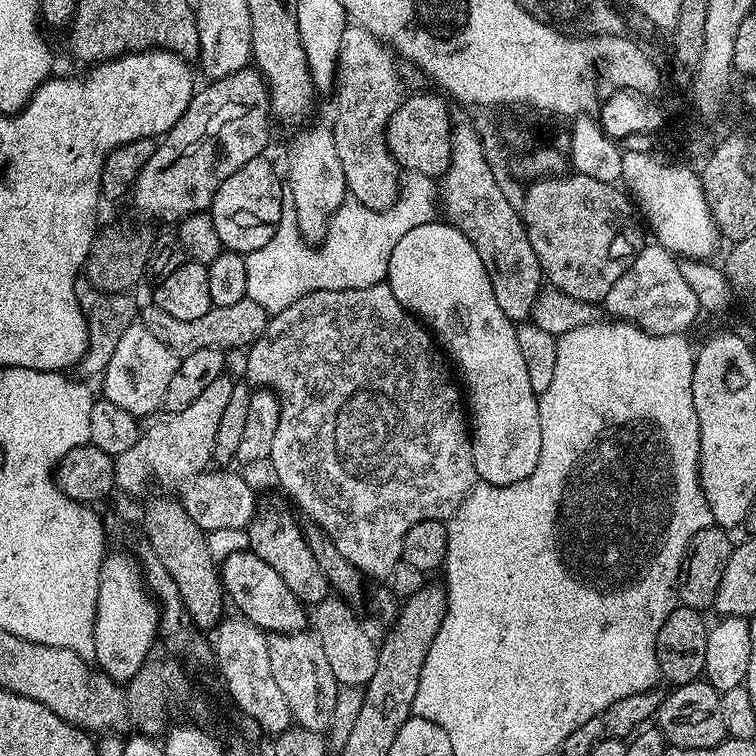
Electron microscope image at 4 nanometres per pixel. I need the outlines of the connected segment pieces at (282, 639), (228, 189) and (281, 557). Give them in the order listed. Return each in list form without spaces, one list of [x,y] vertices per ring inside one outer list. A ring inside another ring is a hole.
[[[308,630],[276,634],[269,639],[268,649],[274,682],[278,682],[278,690],[282,690],[282,698],[286,698],[295,723],[306,730],[327,733],[332,727],[341,684],[334,678],[334,670],[330,670],[320,639]]]
[[[255,156],[242,170],[230,174],[212,199],[210,215],[214,230],[218,230],[221,245],[229,252],[247,254],[266,246],[280,225],[286,207],[286,188],[282,176],[264,156]]]
[[[268,508],[257,511],[252,523],[246,529],[249,536],[249,549],[262,562],[274,566],[274,571],[282,577],[282,582],[294,590],[294,594],[306,606],[315,606],[330,595],[330,585],[326,574],[314,559],[314,553],[304,537],[304,529],[284,508]]]

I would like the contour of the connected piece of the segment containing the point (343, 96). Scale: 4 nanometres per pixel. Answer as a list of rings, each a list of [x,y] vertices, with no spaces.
[[[349,23],[336,63],[336,121],[331,121],[330,127],[334,134],[334,146],[338,149],[338,159],[342,162],[342,174],[346,174],[351,199],[375,212],[391,208],[392,203],[400,197],[402,187],[402,169],[388,149],[388,139],[384,136],[390,118],[406,99],[400,72],[392,59],[394,56],[387,44],[370,34],[370,30],[366,30],[361,24]]]

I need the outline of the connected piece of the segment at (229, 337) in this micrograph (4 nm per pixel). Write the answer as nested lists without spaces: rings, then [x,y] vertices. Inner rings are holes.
[[[245,297],[241,302],[234,302],[233,305],[212,307],[210,311],[199,318],[194,318],[192,322],[171,317],[166,310],[162,310],[155,304],[149,304],[146,307],[143,305],[138,318],[154,338],[166,343],[166,346],[170,346],[177,355],[185,357],[202,349],[245,349],[264,333],[270,316],[264,307],[258,306],[252,299]]]

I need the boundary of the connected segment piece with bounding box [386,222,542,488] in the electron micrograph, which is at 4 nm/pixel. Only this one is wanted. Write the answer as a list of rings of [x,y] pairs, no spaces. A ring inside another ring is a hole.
[[[447,222],[414,226],[414,230],[402,234],[398,246],[394,246],[386,282],[400,305],[427,325],[462,381],[470,409],[470,435],[477,477],[483,483],[499,488],[530,478],[530,474],[534,474],[534,466],[538,466],[542,450],[538,393],[530,386],[530,378],[526,374],[526,361],[518,347],[517,325],[506,318],[498,307],[494,286],[490,286],[490,274],[486,274],[486,266],[482,266],[482,258],[478,258],[474,242],[470,242],[462,230]]]

